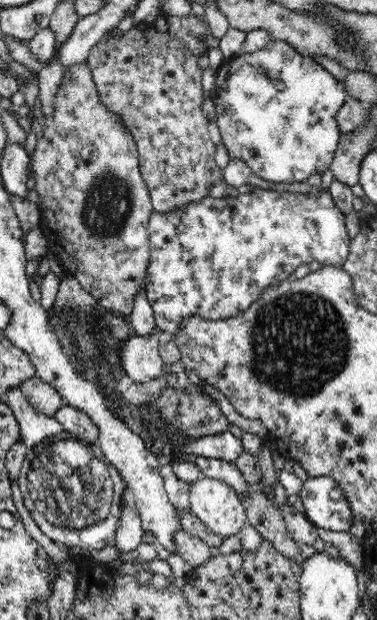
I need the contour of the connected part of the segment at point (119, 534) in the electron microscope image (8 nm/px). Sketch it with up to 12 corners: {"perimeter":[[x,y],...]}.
{"perimeter":[[129,491],[119,498],[114,543],[121,552],[144,540],[142,522]]}

